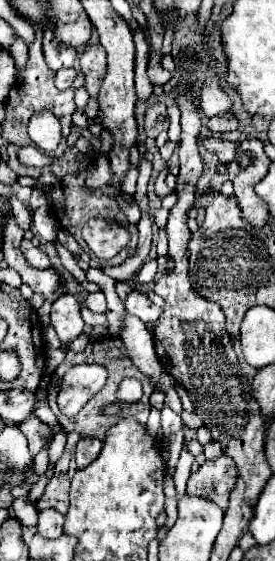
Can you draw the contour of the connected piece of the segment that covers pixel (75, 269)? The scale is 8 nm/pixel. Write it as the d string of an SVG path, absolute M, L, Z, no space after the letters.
M59 241L54 242L53 245L58 252L63 267L69 273L71 273L75 279L88 290L88 292L92 293L101 290L98 285L87 281L85 277L85 271L79 267L77 261L74 258L74 255L71 254L70 251L63 249L63 246L59 243Z

